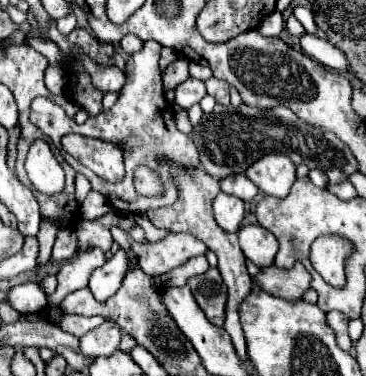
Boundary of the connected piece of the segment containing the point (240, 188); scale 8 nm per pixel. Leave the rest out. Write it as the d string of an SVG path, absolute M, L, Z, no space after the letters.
M237 174L237 176L227 176L221 180L221 190L225 194L231 194L231 196L237 196L241 198L243 202L249 202L257 196L257 186L245 176L245 174Z

